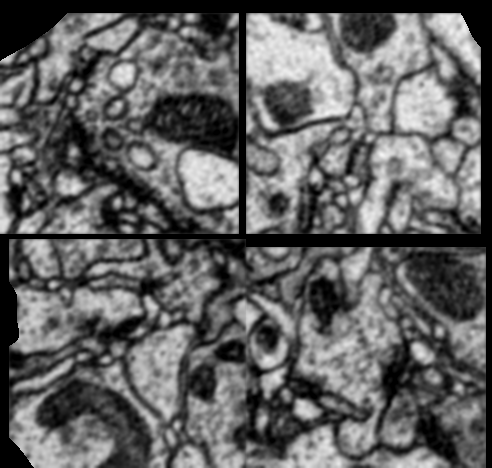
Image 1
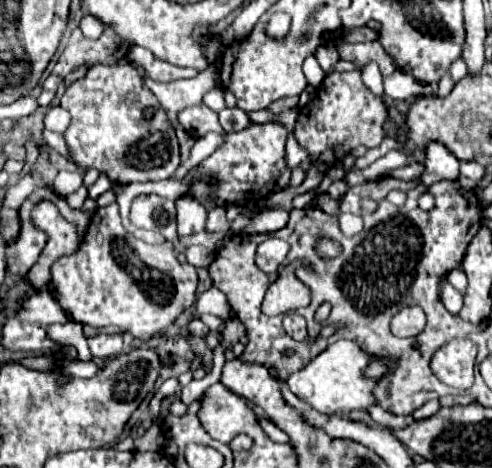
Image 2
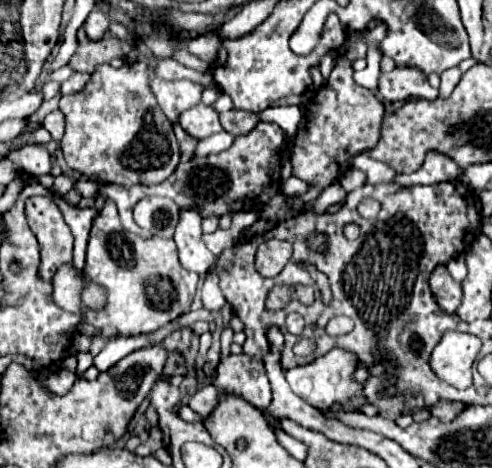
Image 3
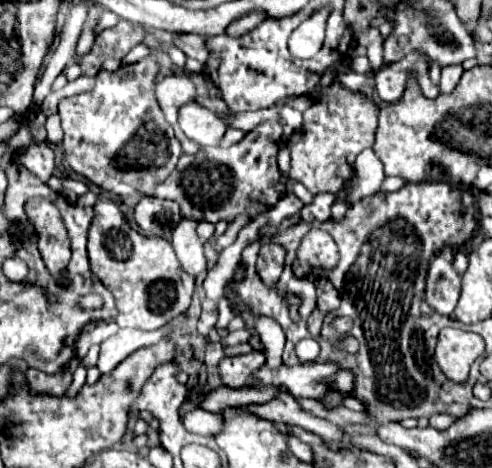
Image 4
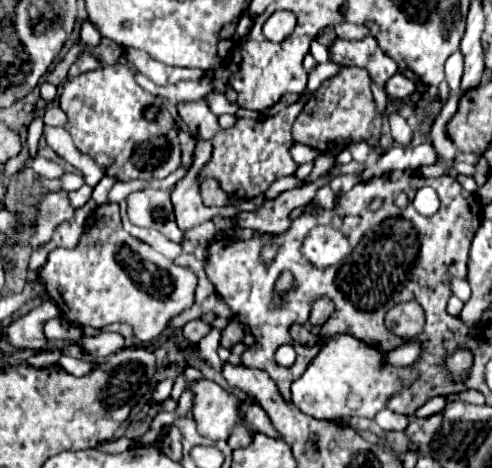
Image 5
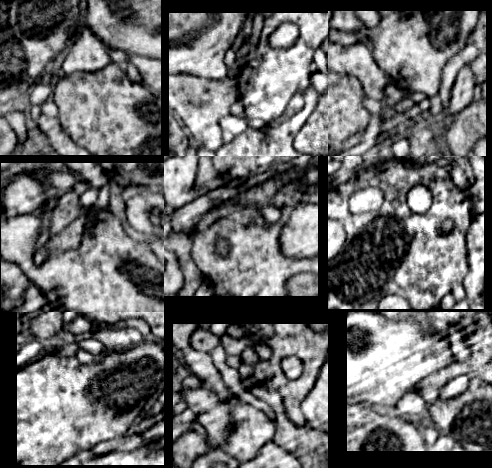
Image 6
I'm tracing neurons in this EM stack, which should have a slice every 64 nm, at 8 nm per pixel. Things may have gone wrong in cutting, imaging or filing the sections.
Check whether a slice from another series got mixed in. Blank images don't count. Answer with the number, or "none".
none

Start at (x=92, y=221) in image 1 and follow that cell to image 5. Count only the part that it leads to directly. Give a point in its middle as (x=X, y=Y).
(x=341, y=112)

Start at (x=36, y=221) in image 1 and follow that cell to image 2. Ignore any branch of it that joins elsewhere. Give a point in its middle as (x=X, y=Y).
(x=361, y=54)

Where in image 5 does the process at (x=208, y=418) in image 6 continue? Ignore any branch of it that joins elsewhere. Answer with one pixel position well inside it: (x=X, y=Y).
(x=216, y=411)

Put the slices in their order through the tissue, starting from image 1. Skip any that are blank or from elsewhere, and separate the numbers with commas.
1, 6, 5, 2, 3, 4

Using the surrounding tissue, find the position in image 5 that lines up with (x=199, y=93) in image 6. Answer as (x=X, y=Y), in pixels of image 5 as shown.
(x=195, y=80)

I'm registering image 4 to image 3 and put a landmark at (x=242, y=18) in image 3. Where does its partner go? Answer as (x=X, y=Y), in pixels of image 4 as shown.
(x=242, y=18)

